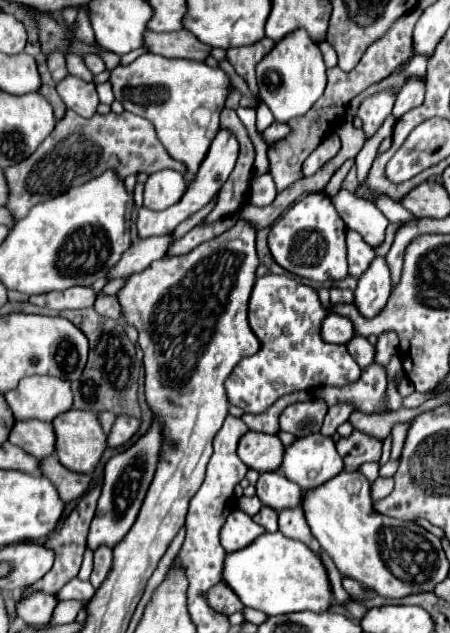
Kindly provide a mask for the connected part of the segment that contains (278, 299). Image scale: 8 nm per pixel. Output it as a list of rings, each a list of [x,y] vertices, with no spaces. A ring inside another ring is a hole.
[[[273,274],[257,278],[251,300],[249,300],[249,326],[259,338],[261,348],[257,354],[243,358],[233,368],[231,376],[227,378],[225,388],[227,388],[229,402],[235,406],[241,406],[249,414],[259,414],[259,412],[265,412],[277,398],[285,394],[299,392],[299,390],[311,390],[319,386],[347,386],[355,382],[361,374],[361,368],[357,366],[357,362],[353,362],[353,358],[349,358],[347,348],[329,344],[321,338],[319,328],[325,316],[327,312],[321,306],[317,292],[301,284],[299,280],[289,278],[289,276],[273,276]]]

